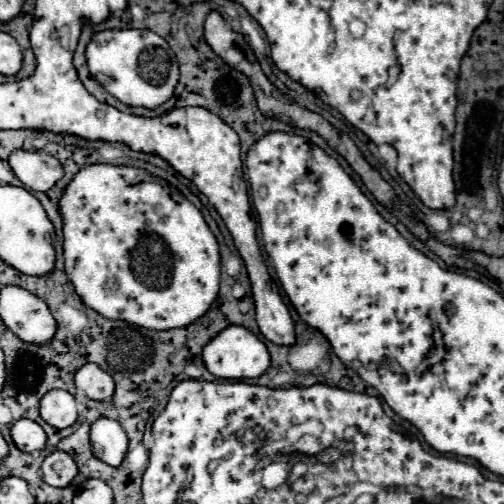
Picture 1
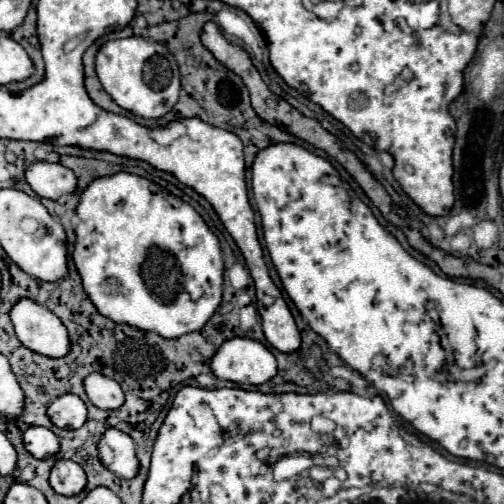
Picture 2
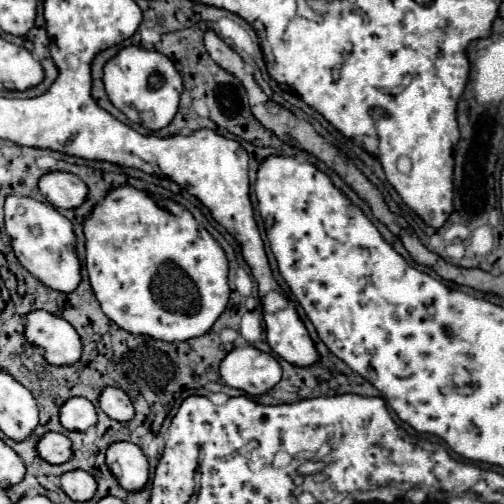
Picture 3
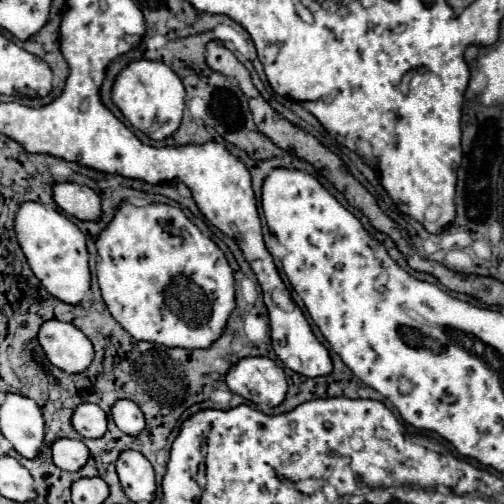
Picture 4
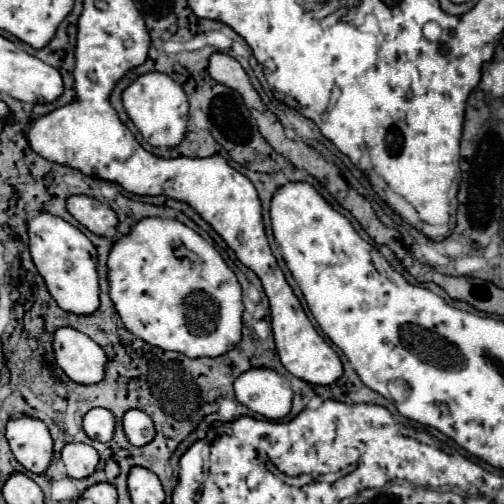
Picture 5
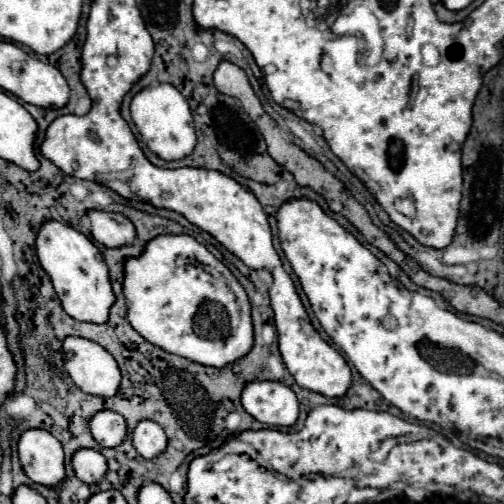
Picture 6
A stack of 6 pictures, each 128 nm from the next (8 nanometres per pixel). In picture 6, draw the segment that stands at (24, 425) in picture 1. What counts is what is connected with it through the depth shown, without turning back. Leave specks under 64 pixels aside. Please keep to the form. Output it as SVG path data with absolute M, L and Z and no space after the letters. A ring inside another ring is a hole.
M88 448L76 452L76 456L72 458L72 466L76 476L86 484L100 482L108 472L106 458L98 450L88 450Z

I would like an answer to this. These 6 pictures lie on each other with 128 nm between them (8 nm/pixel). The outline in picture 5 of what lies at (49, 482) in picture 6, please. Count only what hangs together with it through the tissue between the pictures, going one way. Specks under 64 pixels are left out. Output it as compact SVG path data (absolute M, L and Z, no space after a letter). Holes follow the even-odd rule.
M12 418L6 428L6 438L16 460L34 474L44 474L54 456L54 440L42 420Z

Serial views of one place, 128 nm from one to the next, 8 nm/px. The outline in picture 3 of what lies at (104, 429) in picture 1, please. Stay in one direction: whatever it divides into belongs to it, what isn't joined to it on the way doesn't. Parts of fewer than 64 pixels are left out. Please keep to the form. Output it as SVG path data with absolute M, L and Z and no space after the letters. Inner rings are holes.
M112 444L106 452L106 464L126 492L140 492L148 484L150 466L136 444Z

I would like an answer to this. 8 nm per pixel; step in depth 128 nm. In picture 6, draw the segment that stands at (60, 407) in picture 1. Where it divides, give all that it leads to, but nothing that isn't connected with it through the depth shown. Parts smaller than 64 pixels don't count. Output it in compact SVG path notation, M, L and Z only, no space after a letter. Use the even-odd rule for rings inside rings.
M104 410L90 420L90 430L100 446L116 448L124 442L124 430L128 430L128 426L124 416L112 410Z

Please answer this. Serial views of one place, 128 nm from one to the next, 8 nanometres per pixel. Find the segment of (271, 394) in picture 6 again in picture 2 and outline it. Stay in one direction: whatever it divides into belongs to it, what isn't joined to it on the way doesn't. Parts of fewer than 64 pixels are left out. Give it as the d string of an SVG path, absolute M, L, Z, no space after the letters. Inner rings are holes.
M250 338L226 340L210 362L216 378L234 384L260 386L276 376L276 358L272 352Z

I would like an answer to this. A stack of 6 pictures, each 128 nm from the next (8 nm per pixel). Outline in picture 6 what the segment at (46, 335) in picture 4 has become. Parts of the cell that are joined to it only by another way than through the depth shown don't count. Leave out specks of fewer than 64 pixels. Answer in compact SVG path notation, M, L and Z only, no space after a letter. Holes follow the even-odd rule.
M84 338L64 340L64 364L74 384L92 396L114 396L120 390L120 368L110 352Z

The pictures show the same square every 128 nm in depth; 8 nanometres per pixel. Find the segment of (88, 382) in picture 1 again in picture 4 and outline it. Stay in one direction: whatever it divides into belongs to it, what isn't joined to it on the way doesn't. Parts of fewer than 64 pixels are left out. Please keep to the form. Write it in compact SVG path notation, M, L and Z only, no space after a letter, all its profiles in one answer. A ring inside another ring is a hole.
M118 400L112 406L112 418L114 418L114 424L128 436L138 436L146 426L146 418L142 410L130 400Z

